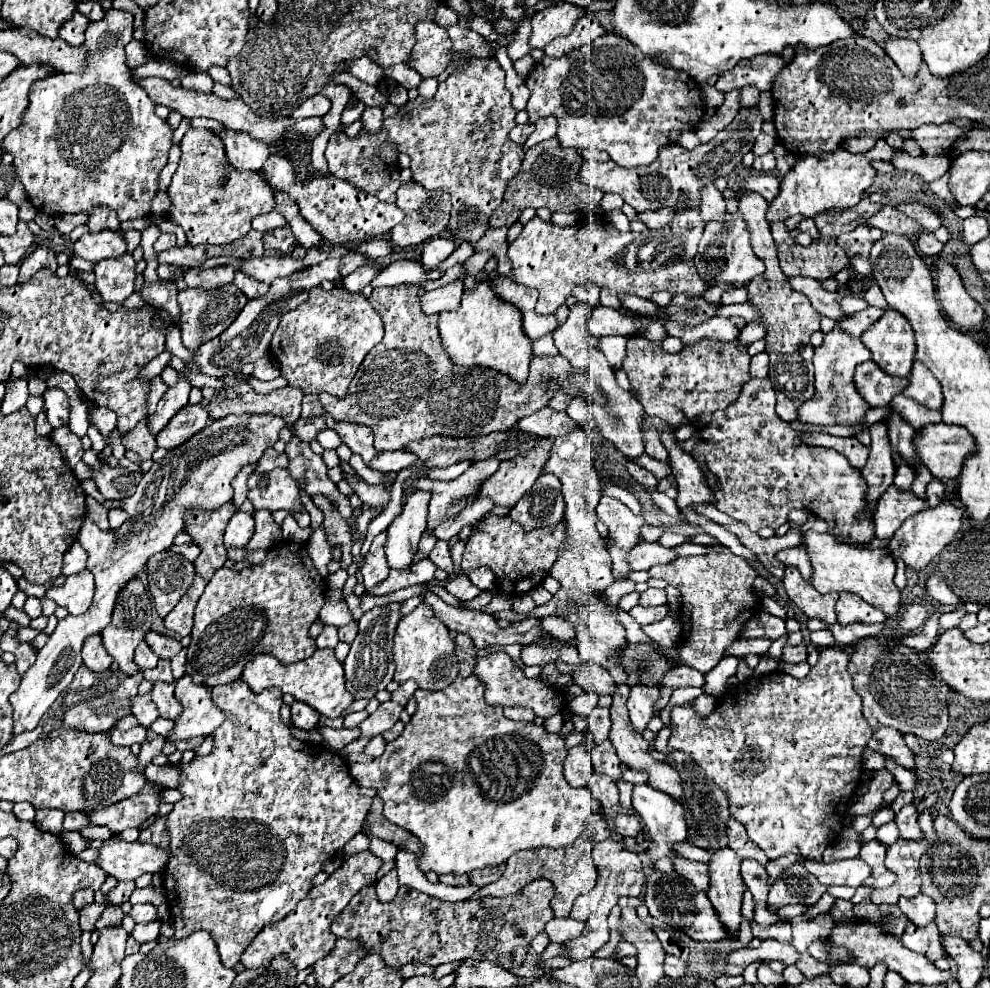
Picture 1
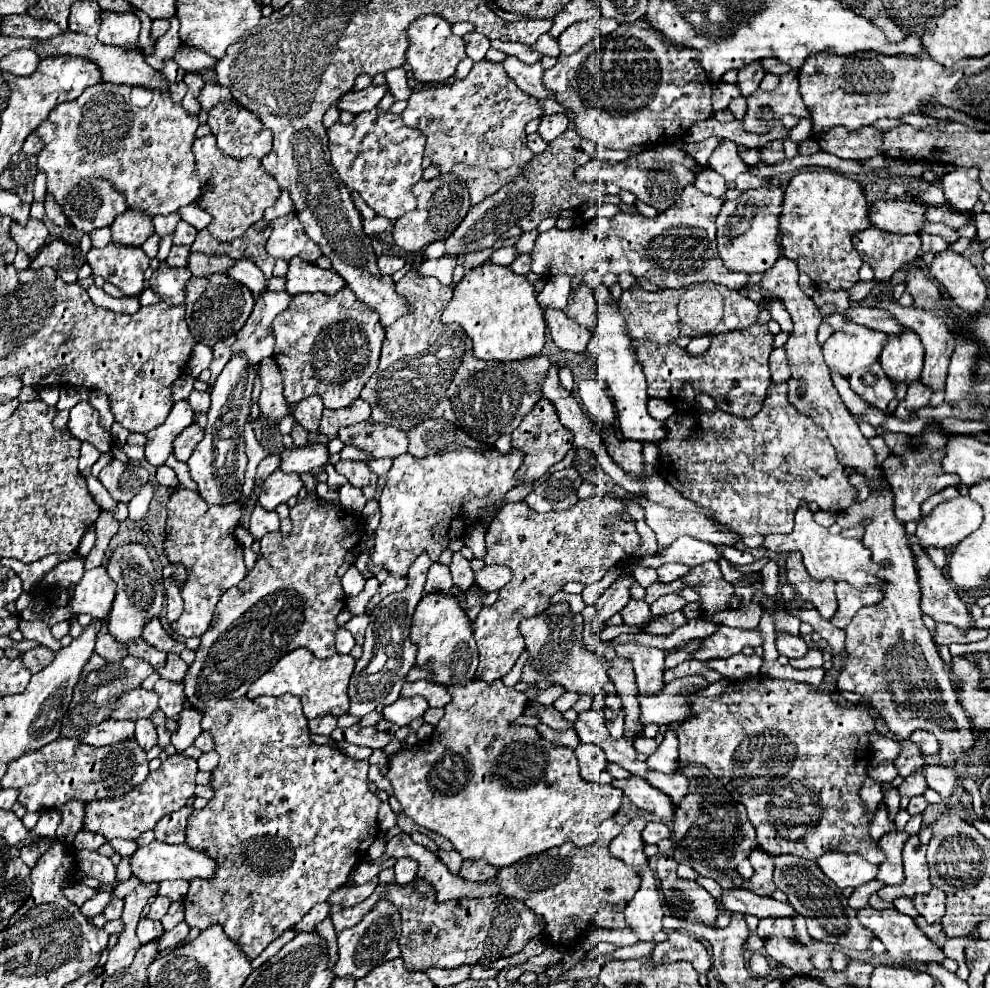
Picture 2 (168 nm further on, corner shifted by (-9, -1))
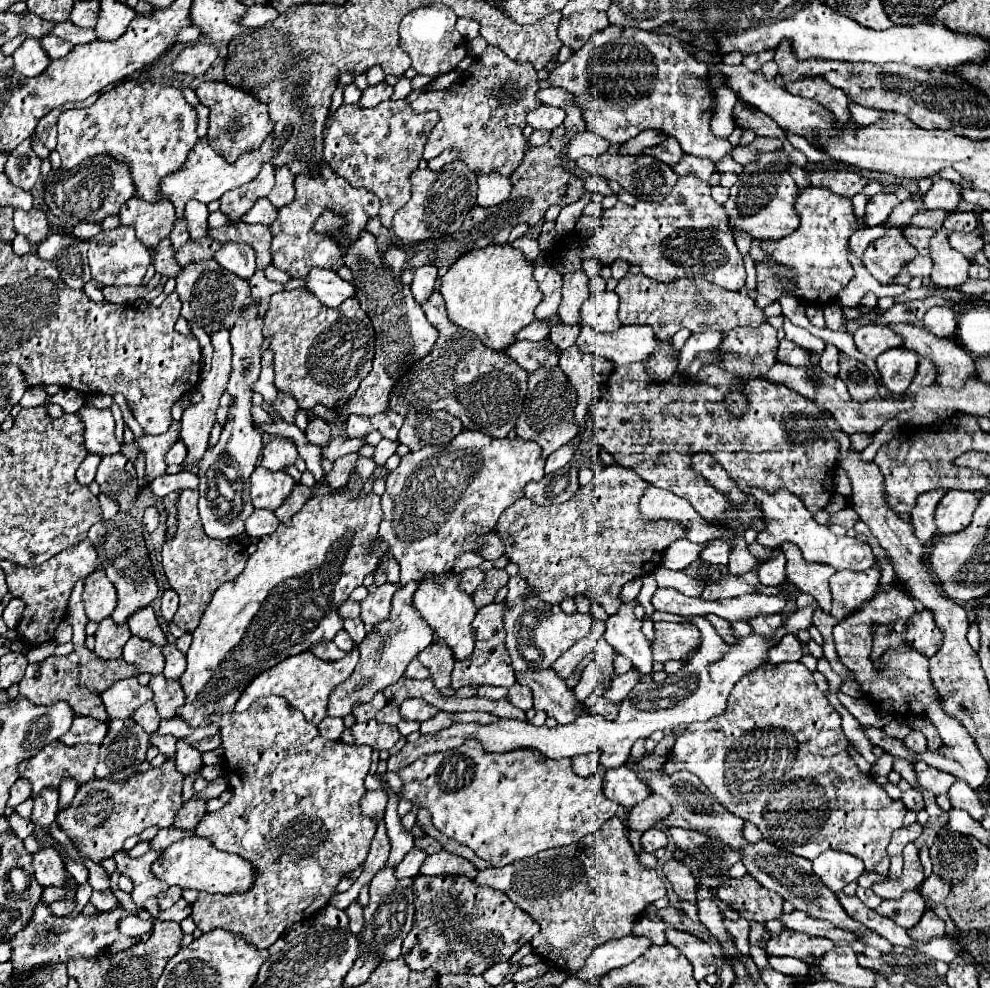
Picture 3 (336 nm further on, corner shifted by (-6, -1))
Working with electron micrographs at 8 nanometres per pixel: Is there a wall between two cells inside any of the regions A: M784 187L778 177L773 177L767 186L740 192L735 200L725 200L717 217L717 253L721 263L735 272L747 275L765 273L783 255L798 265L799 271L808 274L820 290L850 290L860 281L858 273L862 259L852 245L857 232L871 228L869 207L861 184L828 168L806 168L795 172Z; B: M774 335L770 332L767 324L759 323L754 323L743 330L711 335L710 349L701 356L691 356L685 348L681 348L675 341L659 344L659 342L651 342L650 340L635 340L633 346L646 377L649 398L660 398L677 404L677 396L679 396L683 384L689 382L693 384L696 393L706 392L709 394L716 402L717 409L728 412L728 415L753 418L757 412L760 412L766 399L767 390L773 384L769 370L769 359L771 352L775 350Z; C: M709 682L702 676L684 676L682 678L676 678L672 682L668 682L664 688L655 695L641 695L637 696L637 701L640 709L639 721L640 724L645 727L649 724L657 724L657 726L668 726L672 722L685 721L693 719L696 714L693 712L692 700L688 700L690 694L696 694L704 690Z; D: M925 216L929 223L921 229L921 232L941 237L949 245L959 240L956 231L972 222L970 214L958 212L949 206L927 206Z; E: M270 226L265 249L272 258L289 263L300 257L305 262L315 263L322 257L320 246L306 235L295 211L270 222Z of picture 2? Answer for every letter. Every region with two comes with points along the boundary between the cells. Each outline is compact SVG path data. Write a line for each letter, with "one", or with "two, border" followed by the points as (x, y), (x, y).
A: two, border (784, 187), (778, 218), (780, 251), (782, 254)
B: one
C: one
D: two, border (929, 222), (941, 222), (956, 230)
E: one

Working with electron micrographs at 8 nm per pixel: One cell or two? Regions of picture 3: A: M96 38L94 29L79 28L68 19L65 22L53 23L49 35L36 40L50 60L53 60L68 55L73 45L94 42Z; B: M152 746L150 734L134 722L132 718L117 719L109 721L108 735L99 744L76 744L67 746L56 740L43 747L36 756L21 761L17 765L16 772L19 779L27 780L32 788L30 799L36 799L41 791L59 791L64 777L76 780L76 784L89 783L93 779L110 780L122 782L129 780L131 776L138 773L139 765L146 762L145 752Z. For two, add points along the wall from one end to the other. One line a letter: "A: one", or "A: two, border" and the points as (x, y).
A: two, border (50, 33), (61, 38), (72, 45)
B: one

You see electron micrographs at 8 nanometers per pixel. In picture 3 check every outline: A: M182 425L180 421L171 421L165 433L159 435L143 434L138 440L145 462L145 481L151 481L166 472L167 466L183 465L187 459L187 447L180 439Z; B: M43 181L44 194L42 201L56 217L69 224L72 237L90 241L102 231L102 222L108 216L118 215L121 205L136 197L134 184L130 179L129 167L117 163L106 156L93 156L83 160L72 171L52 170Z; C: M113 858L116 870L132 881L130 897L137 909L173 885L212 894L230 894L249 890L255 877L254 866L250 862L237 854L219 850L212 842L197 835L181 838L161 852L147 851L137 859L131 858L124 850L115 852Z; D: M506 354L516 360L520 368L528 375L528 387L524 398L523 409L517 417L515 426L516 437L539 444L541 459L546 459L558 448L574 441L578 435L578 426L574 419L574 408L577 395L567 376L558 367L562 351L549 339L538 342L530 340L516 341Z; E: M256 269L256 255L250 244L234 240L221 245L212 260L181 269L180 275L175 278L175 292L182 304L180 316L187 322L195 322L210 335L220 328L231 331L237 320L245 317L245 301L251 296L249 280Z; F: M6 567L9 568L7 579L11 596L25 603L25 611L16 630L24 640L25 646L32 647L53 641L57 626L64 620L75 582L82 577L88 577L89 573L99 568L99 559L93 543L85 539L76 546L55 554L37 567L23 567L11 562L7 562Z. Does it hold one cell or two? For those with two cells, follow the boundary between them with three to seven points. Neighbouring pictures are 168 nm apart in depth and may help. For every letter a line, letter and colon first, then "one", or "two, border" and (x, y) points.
A: two, border (180, 439), (166, 452), (164, 460), (167, 465)
B: two, border (101, 223), (84, 221), (69, 228)
C: two, border (161, 852), (151, 863), (150, 868), (151, 872), (168, 886)
D: two, border (558, 367), (551, 370), (540, 369), (528, 375)
E: two, border (213, 259), (226, 270), (248, 281)
F: one

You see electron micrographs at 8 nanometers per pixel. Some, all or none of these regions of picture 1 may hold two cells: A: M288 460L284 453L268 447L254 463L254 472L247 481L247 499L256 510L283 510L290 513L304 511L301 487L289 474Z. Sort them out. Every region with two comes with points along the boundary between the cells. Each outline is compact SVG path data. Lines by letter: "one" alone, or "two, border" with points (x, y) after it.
A: two, border (285, 468), (275, 467), (264, 472), (253, 473)

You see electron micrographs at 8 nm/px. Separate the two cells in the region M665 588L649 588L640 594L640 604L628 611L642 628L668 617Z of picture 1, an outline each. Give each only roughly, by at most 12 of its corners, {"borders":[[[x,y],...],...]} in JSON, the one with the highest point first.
{"borders":[[[649,588],[640,594],[642,607],[666,605],[665,588]],[[668,606],[631,608],[628,613],[642,628],[669,615]]]}

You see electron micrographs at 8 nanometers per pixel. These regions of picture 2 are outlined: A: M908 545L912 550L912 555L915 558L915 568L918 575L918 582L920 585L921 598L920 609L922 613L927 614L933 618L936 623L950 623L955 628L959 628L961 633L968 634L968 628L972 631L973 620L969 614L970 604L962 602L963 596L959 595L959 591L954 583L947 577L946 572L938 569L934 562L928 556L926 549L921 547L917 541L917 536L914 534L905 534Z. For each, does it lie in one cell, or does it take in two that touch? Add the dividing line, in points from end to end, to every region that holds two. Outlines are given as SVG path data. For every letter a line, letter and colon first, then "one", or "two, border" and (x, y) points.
A: one

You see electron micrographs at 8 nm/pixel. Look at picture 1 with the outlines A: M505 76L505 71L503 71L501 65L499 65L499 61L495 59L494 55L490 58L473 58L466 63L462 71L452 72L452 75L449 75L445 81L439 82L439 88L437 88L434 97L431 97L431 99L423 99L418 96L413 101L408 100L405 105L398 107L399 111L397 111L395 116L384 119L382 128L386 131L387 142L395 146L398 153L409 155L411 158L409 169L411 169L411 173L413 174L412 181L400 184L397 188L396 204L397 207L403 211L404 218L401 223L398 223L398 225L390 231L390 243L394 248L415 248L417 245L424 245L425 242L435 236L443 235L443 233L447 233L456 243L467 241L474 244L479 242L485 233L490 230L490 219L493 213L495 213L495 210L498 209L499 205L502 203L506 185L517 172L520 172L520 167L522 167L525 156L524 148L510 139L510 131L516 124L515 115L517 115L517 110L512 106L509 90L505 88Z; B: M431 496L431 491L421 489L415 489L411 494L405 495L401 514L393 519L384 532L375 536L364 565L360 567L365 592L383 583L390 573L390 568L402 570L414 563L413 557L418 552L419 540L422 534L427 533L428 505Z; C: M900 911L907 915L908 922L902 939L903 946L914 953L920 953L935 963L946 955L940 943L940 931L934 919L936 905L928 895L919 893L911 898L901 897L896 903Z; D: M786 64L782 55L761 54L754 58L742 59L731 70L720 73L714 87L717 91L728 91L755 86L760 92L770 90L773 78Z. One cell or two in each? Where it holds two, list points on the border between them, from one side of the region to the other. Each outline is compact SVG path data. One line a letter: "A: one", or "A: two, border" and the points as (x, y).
A: two, border (412, 181), (428, 190), (442, 189), (449, 196), (451, 208), (445, 232)
B: two, border (384, 531), (383, 552), (389, 568)
C: two, border (908, 922), (912, 922), (916, 926), (925, 926), (933, 922)
D: one

